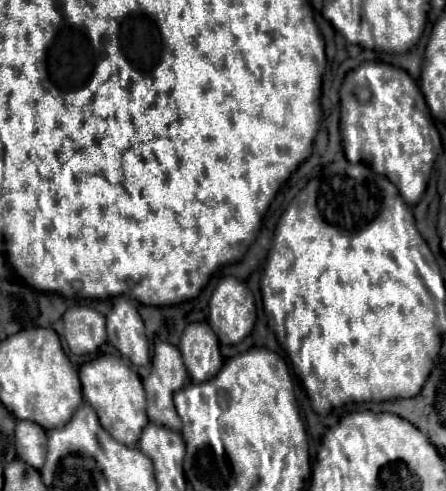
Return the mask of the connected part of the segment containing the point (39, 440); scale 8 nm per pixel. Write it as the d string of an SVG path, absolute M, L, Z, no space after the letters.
M17 420L15 428L15 448L17 458L33 468L41 468L47 454L47 432L39 424L29 420Z

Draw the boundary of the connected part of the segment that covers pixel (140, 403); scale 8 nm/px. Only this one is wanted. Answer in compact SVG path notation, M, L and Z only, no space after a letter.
M105 354L93 362L79 368L79 378L83 384L83 398L93 406L103 428L121 444L137 446L139 436L147 424L147 400L141 378L131 370L119 356Z

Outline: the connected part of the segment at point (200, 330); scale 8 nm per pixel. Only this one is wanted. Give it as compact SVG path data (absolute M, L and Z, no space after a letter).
M193 322L185 328L179 350L195 384L211 380L224 364L219 340L206 322Z

